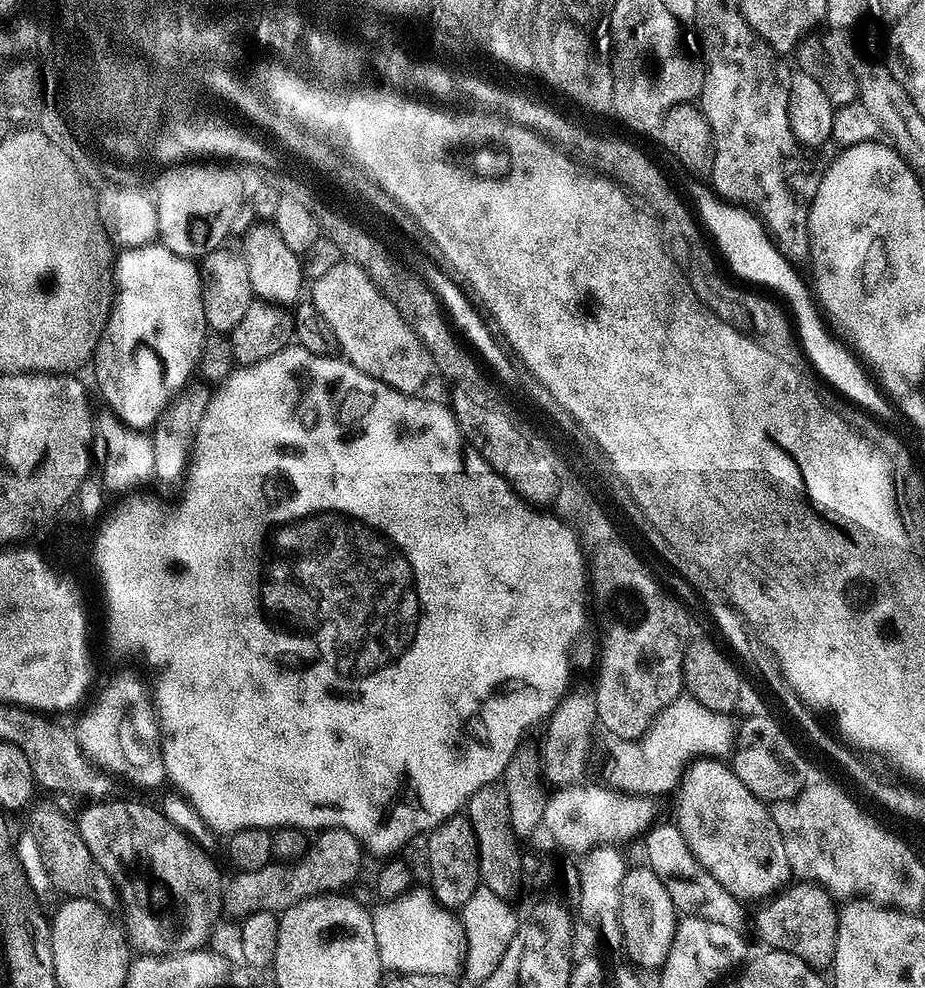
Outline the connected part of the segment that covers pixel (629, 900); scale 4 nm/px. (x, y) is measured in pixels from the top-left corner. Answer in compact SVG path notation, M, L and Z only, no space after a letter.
M646 864L631 865L622 880L619 918L623 949L627 959L639 969L663 967L676 936L678 913L662 880Z

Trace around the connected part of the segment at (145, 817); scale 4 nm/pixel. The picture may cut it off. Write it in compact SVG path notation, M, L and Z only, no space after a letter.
M104 798L99 802L89 803L92 805L89 808L82 809L80 816L77 815L75 817L75 822L76 829L82 834L82 842L86 842L86 850L90 850L90 854L96 859L98 866L102 866L102 870L106 870L106 874L110 874L110 878L122 893L122 904L125 904L128 910L126 936L130 941L131 947L133 949L140 948L136 950L144 954L171 954L205 947L209 943L208 935L211 934L212 927L216 924L216 919L222 916L222 879L220 880L220 872L216 869L215 862L208 857L209 853L201 848L192 837L186 835L178 826L174 826L174 822L170 822L165 818L163 811L159 807L151 808L150 805L143 804L140 800L112 799Z

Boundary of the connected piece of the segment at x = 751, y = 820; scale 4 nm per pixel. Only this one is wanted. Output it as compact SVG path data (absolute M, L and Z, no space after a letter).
M693 759L683 769L674 797L674 823L686 838L686 846L731 896L768 898L789 883L792 868L769 805L746 790L723 759Z

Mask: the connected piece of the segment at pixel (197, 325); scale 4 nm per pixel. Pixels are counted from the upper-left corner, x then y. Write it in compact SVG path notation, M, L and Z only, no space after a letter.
M159 242L123 249L114 260L112 312L90 361L90 369L96 375L96 384L100 387L100 396L108 403L105 404L107 411L127 428L151 429L163 416L170 401L178 397L197 375L204 343L209 335L199 267Z

